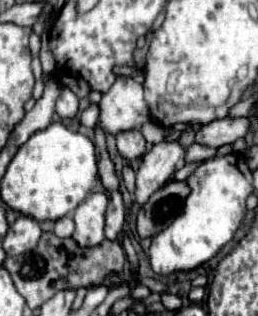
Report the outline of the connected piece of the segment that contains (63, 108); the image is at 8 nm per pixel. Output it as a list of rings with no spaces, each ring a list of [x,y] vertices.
[[[63,88],[61,96],[57,98],[57,114],[65,120],[65,118],[75,118],[77,116],[77,106],[79,106],[79,98],[71,88]]]

